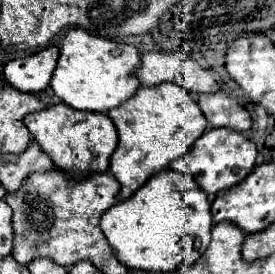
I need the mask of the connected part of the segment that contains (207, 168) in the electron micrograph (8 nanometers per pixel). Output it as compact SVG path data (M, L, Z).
M220 127L220 129L206 131L192 145L192 149L186 155L172 161L170 167L177 171L192 173L192 177L198 181L198 185L212 197L218 191L238 185L254 169L254 161L256 161L256 145L248 137L244 137L240 131Z

